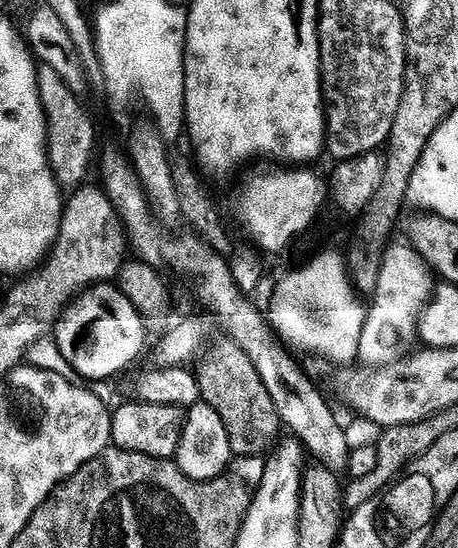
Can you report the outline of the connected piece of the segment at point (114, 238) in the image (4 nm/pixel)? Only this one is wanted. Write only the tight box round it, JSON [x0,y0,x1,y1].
[45,186,128,288]

